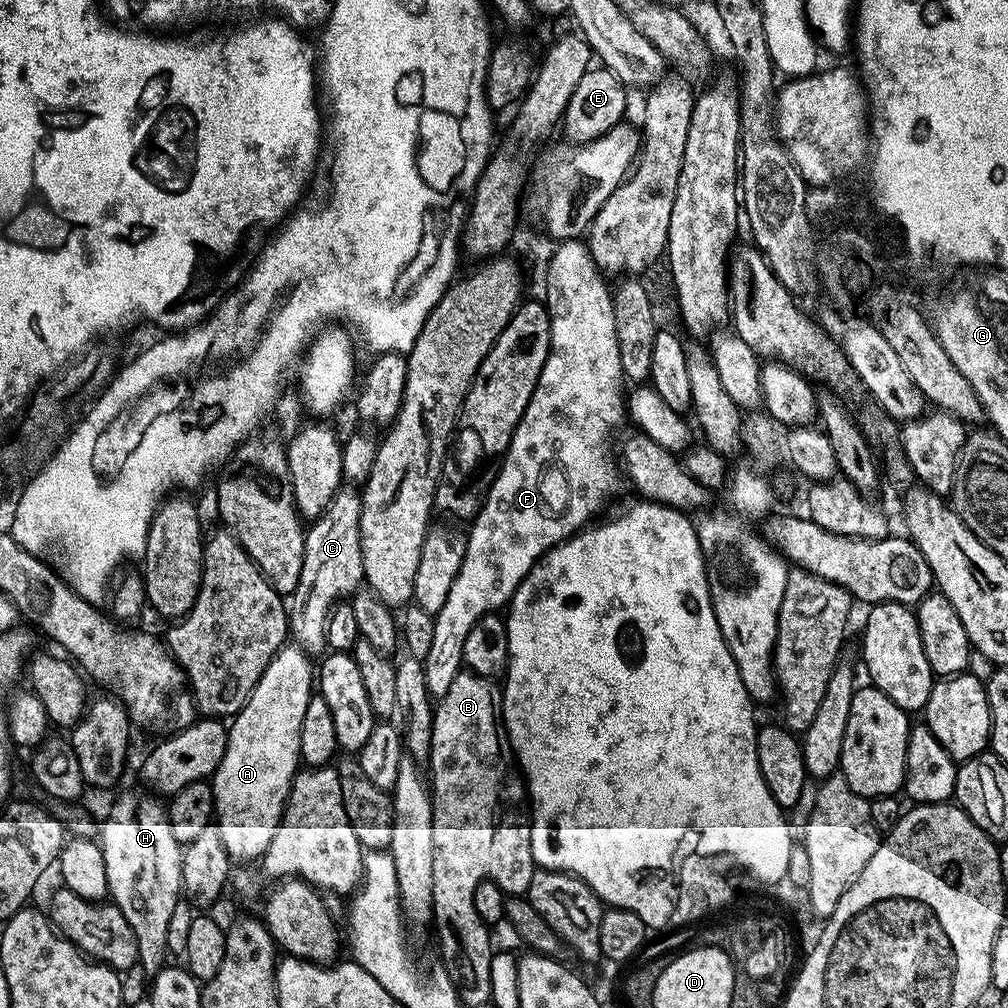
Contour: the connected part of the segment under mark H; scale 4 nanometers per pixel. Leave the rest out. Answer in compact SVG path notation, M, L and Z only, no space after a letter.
M128 792L117 798L116 805L99 825L98 843L106 858L111 903L122 910L126 922L130 922L130 930L134 930L139 963L144 965L145 972L155 974L165 967L164 956L169 955L167 931L174 906L182 900L184 854L170 832L167 807L155 795L144 792Z

